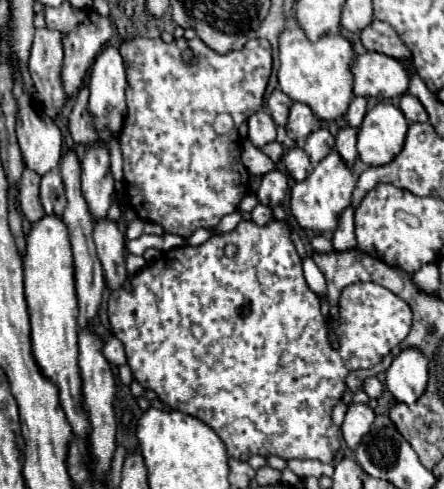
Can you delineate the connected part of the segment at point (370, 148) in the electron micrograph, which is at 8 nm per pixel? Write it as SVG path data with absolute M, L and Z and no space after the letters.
M378 103L364 117L358 133L358 155L370 167L388 165L402 151L408 133L404 113L392 103Z

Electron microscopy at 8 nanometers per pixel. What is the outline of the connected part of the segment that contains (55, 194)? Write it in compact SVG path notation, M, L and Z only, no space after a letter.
M50 171L42 177L40 183L40 201L46 213L52 215L62 215L64 207L66 207L66 197L64 197L64 185L60 179L58 171Z

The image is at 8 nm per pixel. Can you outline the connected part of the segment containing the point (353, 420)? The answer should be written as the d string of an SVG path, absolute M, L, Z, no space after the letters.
M352 403L348 407L346 419L342 423L342 433L344 433L346 447L350 451L354 451L360 445L360 441L364 439L364 435L368 435L372 423L374 423L374 411L368 405Z

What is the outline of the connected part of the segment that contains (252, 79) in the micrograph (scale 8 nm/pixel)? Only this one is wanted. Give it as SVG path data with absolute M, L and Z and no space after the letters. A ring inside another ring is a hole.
M128 39L120 45L126 63L128 113L120 131L123 179L130 206L142 221L158 223L166 233L190 237L196 229L212 229L220 219L238 209L240 199L250 191L250 173L240 159L238 125L252 113L262 109L264 91L272 73L272 45L266 39L248 39L248 43L230 53L216 53L196 39L176 39L164 43L162 39ZM190 47L198 55L196 65L182 61L182 51ZM218 113L228 113L234 119L234 129L228 135L218 135L212 127Z

